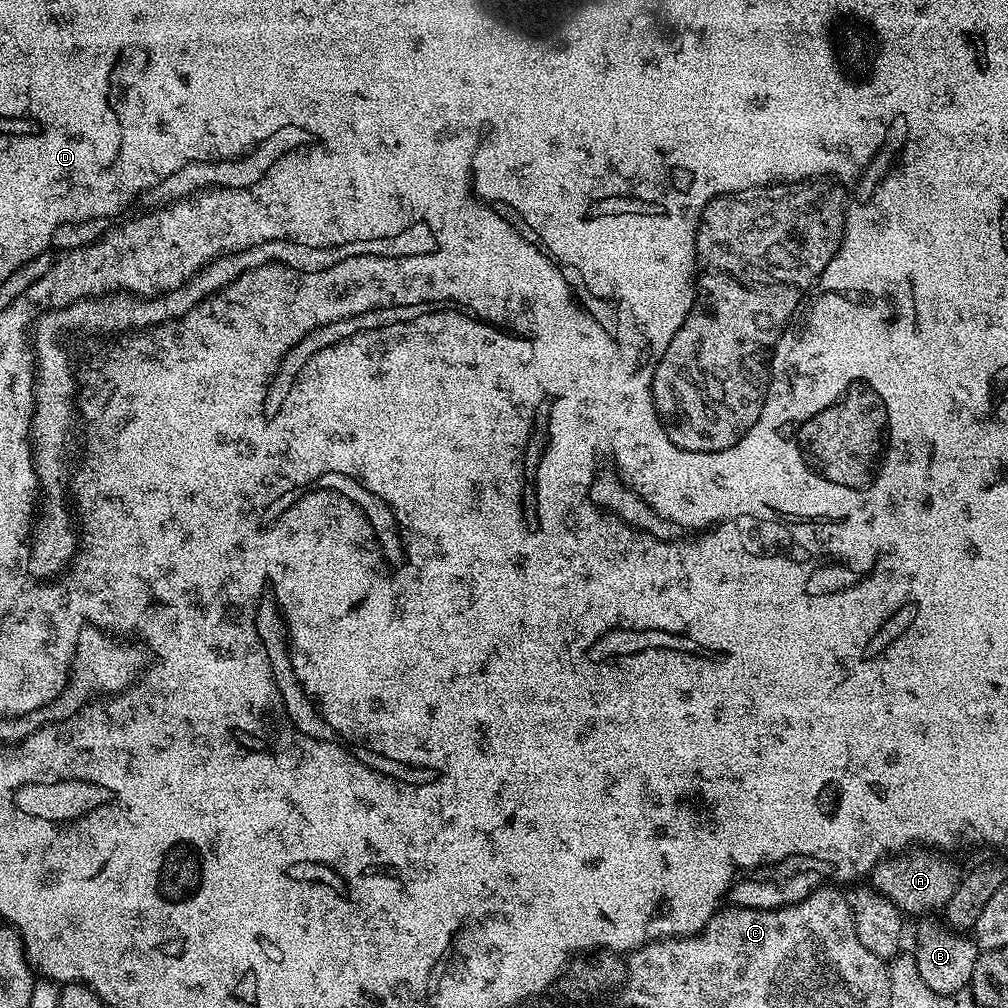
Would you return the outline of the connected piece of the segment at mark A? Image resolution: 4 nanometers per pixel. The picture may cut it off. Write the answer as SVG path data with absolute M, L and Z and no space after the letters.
M912 850L907 854L896 854L891 858L885 858L872 869L870 873L871 887L875 888L880 895L885 896L896 909L905 917L924 916L927 912L939 913L950 902L950 894L960 884L962 875L961 869L956 869L948 860L943 860L940 856L931 856L928 850Z

